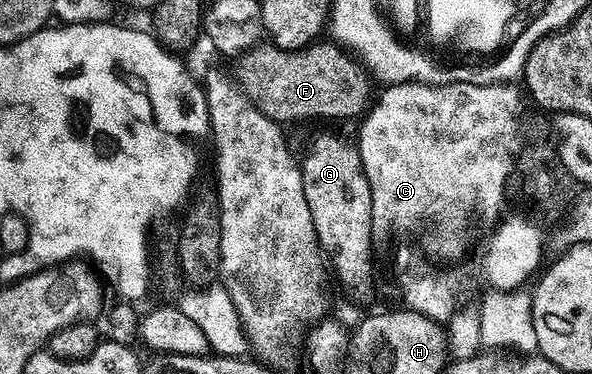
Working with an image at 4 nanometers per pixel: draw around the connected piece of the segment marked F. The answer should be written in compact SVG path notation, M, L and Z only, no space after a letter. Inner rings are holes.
M257 43L239 54L235 84L272 121L287 123L304 121L307 117L359 118L370 105L369 74L341 46L320 44L313 43L302 49L280 49L271 43Z

